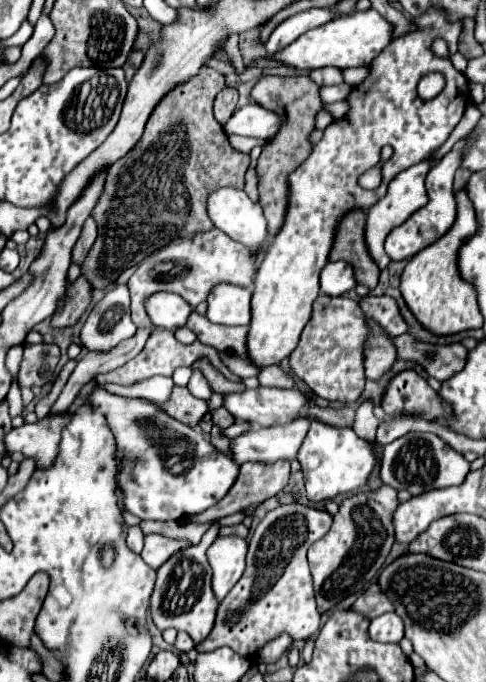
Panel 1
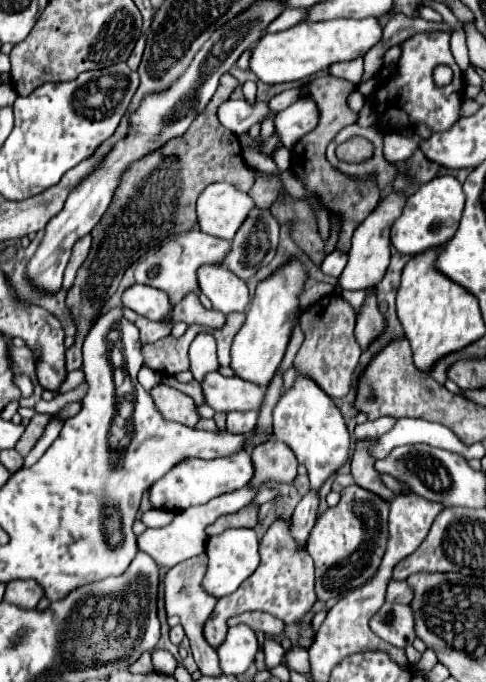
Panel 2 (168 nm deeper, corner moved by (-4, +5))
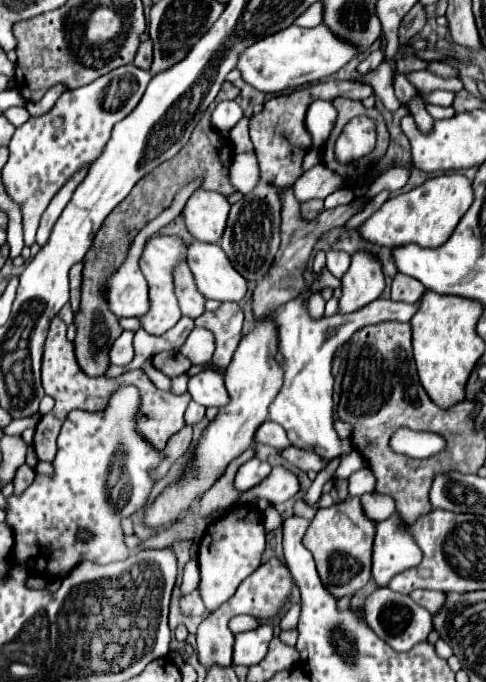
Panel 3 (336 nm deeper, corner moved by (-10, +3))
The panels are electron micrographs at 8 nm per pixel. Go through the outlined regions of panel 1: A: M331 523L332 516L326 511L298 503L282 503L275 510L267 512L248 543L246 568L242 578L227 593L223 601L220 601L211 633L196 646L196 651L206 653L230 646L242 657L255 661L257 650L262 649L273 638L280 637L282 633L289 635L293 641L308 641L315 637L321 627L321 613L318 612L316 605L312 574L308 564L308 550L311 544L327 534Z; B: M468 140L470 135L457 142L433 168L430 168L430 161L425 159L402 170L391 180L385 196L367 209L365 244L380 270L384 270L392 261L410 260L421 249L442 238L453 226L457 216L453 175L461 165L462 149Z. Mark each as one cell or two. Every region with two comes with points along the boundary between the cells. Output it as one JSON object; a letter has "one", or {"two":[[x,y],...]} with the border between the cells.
{"A":"one","B":{"two":[[430,168],[424,179],[426,203],[397,225],[383,242],[384,251],[391,261]]}}

